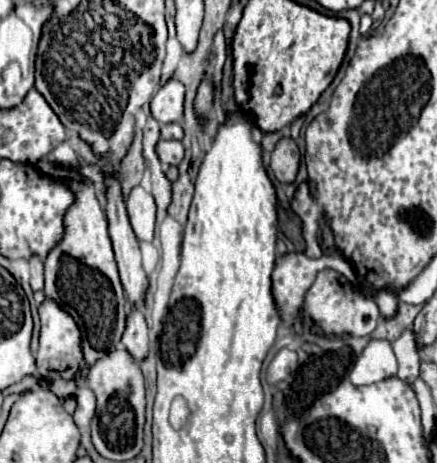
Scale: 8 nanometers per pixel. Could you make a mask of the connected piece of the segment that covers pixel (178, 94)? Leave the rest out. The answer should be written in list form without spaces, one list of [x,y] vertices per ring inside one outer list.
[[[168,79],[150,99],[150,115],[158,123],[176,123],[184,111],[184,85],[178,79]]]

